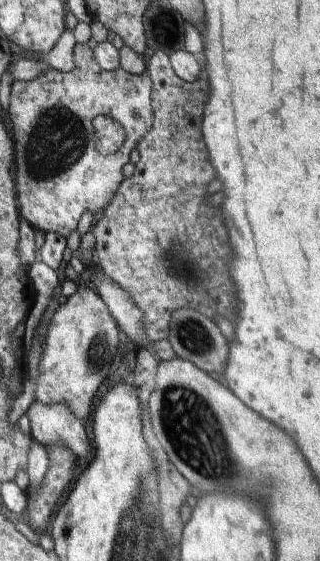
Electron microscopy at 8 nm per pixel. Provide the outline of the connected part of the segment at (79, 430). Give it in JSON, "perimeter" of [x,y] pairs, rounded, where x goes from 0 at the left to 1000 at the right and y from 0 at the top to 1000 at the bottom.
{"perimeter":[[[106,715],[84,731],[97,774],[134,797],[159,793],[209,793],[228,811],[266,815],[278,807],[278,779],[266,775],[266,761],[253,750],[216,733],[203,718],[134,722]]]}

